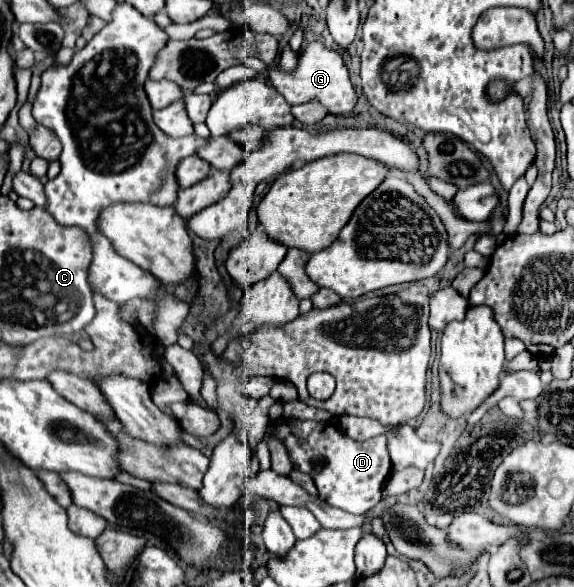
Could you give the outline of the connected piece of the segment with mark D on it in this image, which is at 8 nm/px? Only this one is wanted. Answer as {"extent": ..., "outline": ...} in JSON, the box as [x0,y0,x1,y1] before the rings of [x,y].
{"extent":[274,418,392,514],"outline":[[[286,418],[274,424],[278,438],[290,450],[294,468],[312,476],[320,500],[350,514],[366,514],[380,502],[384,482],[390,474],[392,460],[386,452],[386,438],[376,436],[366,442],[356,442],[334,426],[336,424]]]}

